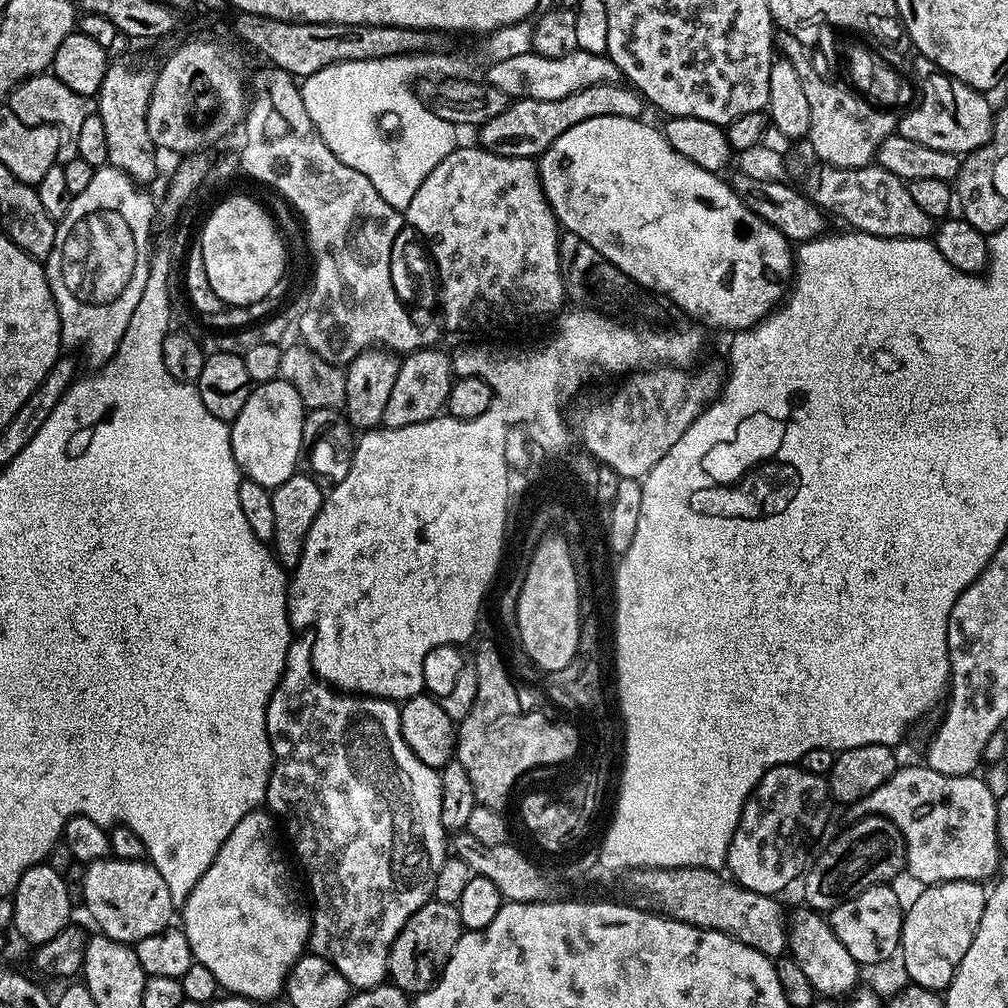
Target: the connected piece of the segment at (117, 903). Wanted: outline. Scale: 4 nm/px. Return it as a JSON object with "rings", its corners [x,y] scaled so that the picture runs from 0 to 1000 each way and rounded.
{"rings":[[[108,851],[97,853],[93,857],[86,858],[81,868],[81,897],[87,900],[91,913],[96,917],[98,924],[104,929],[113,931],[122,937],[134,938],[139,933],[161,925],[163,921],[172,916],[171,904],[173,898],[169,891],[169,879],[165,879],[165,871],[157,867],[157,863],[151,856],[143,853],[116,853]]]}

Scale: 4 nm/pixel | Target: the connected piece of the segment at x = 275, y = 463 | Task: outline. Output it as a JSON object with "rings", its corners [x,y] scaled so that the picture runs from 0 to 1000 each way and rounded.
{"rings":[[[275,375],[263,381],[253,382],[248,395],[244,395],[244,403],[240,403],[240,407],[236,407],[236,415],[229,418],[228,421],[230,449],[239,469],[245,475],[256,478],[261,484],[267,486],[271,486],[278,479],[284,478],[295,467],[294,455],[300,452],[300,423],[303,412],[304,406],[300,395],[296,391],[296,387],[292,387],[292,383],[288,383],[288,379]]]}

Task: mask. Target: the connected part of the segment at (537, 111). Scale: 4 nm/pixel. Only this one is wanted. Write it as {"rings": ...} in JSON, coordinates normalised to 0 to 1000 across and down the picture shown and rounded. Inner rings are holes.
{"rings":[[[594,83],[581,89],[573,89],[569,93],[562,93],[562,97],[549,99],[509,99],[498,113],[494,113],[475,124],[475,146],[484,148],[494,155],[535,156],[565,125],[573,125],[573,121],[581,121],[581,117],[597,117],[598,115],[616,115],[632,118],[635,110],[641,107],[640,100],[634,91],[626,85],[613,83]]]}

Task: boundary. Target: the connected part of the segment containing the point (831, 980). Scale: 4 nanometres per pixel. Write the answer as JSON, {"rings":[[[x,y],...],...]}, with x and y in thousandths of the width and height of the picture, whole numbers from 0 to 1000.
{"rings":[[[801,899],[795,902],[790,909],[790,914],[788,912],[785,914],[782,926],[782,940],[786,951],[796,958],[800,970],[804,970],[804,978],[808,978],[808,982],[814,989],[837,987],[840,989],[850,979],[849,952],[843,950],[843,942],[839,942],[839,938],[831,935],[824,916],[814,906]]]}

